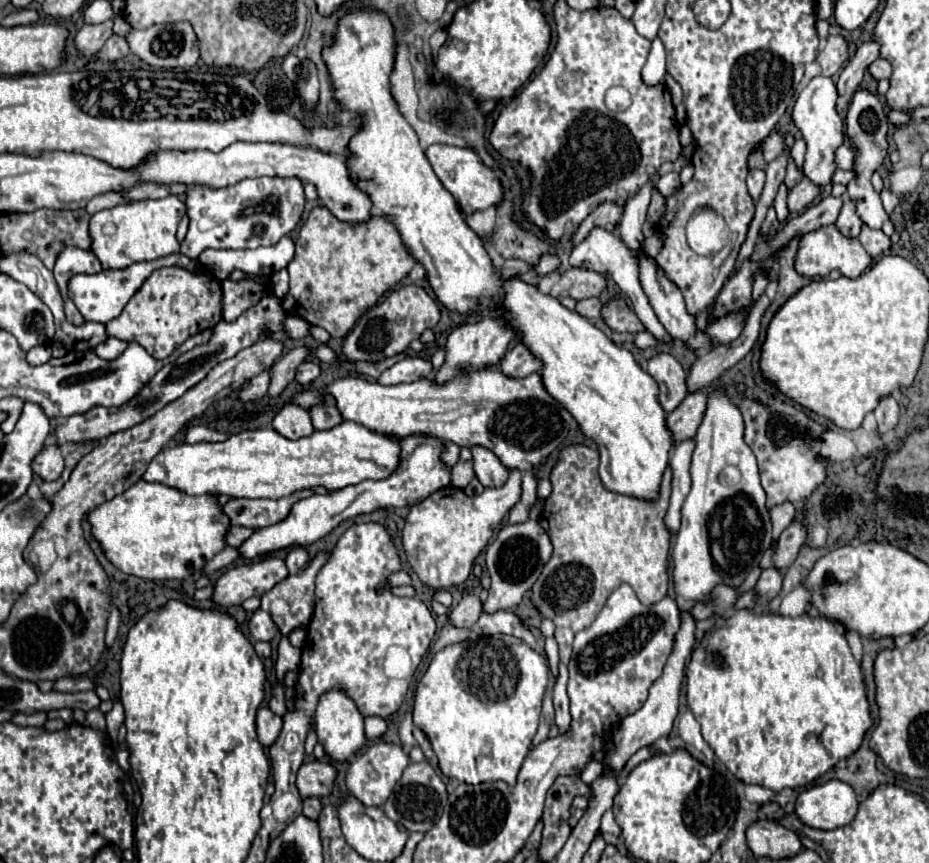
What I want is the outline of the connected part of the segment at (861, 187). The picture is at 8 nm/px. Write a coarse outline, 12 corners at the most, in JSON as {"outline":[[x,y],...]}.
{"outline":[[856,90],[846,112],[854,166],[848,196],[870,228],[888,218],[872,172],[888,152],[888,116]]}

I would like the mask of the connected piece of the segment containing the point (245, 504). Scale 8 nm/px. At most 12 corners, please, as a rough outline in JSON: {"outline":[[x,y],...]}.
{"outline":[[312,490],[280,500],[236,498],[224,504],[234,526],[266,528],[286,520],[294,502]]}

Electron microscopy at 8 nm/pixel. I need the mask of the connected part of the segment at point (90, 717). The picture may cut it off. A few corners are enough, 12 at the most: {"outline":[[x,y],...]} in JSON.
{"outline":[[92,708],[84,726],[98,728],[106,734],[104,712]]}

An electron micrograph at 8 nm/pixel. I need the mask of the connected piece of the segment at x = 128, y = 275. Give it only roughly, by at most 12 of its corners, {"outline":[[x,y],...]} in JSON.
{"outline":[[184,254],[74,276],[68,294],[84,320],[122,314],[162,266],[200,268]]}

